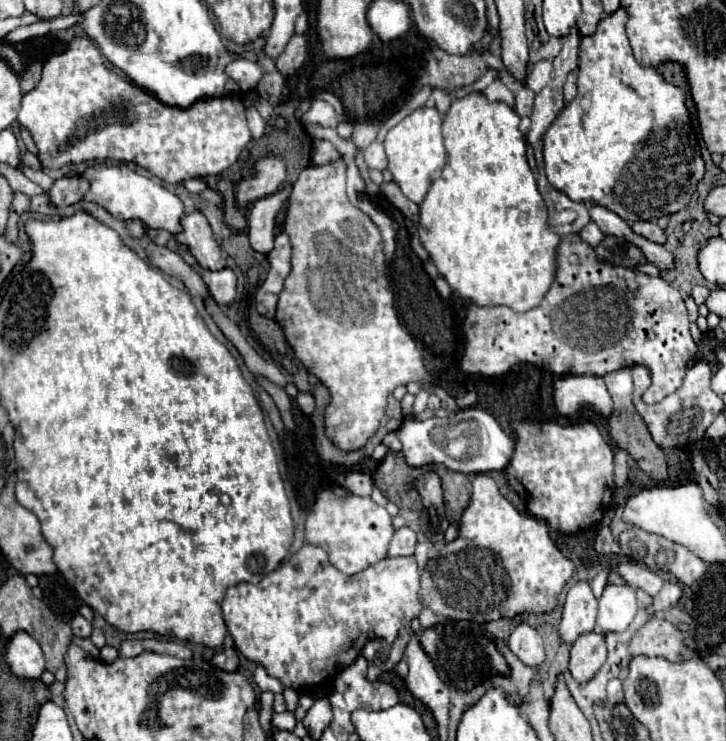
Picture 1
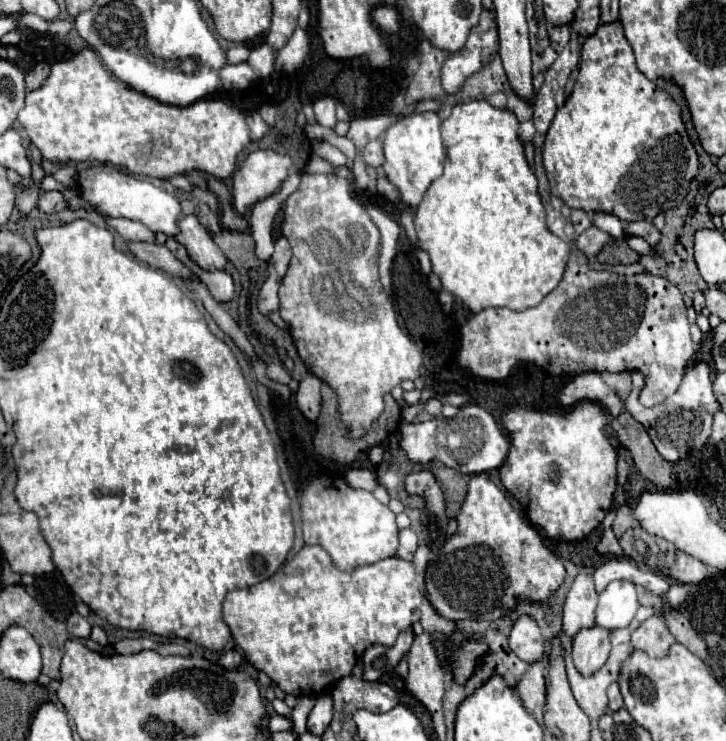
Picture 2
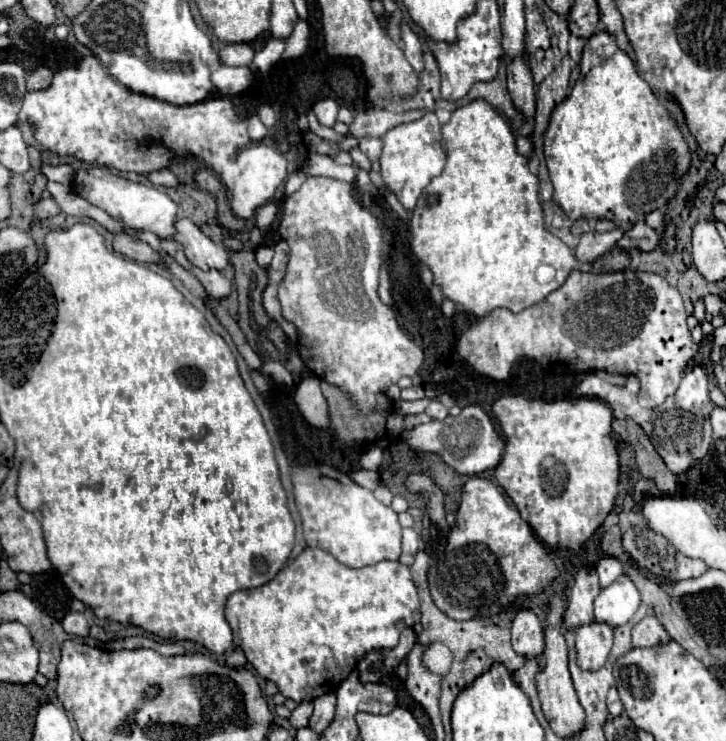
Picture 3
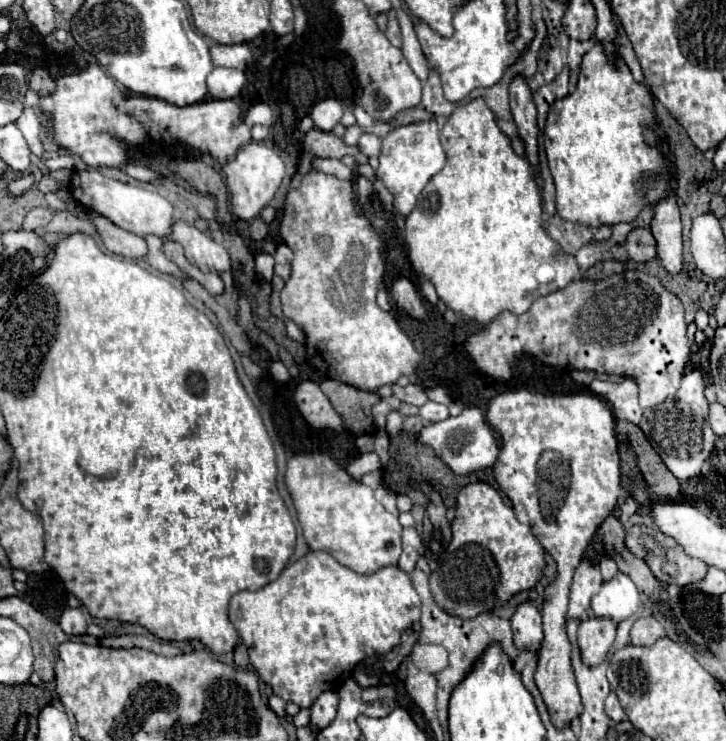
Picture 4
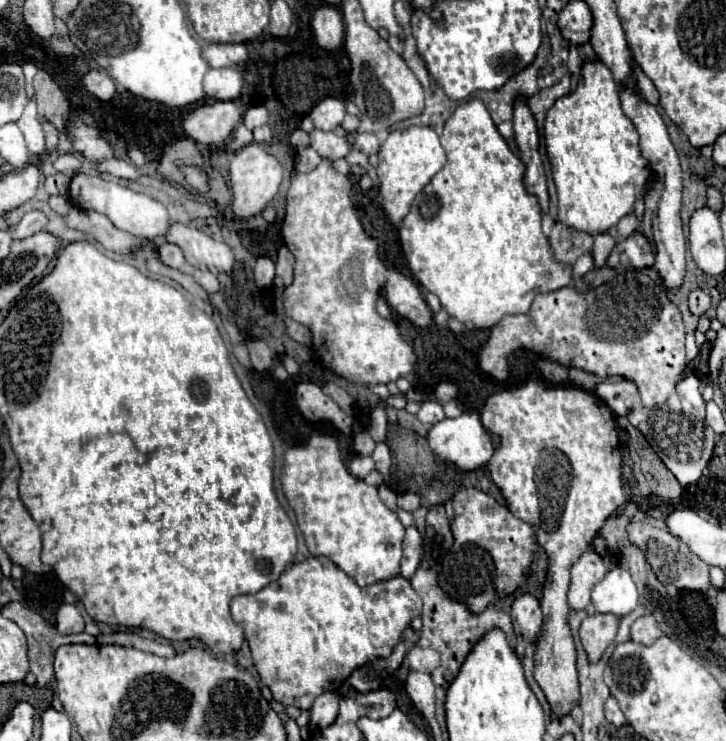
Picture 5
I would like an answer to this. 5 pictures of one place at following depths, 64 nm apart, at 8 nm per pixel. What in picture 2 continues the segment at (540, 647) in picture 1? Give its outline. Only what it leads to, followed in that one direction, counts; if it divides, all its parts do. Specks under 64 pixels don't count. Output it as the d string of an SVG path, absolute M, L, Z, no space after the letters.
M520 616L508 636L512 652L528 664L538 662L544 654L544 640L536 626L536 622L530 616Z

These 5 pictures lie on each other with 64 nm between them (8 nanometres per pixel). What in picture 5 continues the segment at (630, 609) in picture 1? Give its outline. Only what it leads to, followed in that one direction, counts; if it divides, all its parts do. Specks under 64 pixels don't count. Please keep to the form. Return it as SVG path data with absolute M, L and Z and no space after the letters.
M614 566L604 576L604 580L594 588L594 592L592 592L592 604L594 604L596 612L600 612L600 614L614 614L618 618L630 614L638 606L638 590L636 590L636 584L632 582L630 572L624 570L624 568L620 568L620 566Z

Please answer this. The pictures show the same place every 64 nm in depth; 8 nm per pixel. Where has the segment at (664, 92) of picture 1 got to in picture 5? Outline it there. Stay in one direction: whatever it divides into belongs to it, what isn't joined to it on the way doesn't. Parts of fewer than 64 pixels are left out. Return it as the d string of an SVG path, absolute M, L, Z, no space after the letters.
M586 60L578 88L548 110L544 122L544 142L558 190L558 218L588 234L608 232L626 214L634 212L634 202L648 192L652 170L638 146L638 132L620 104L622 86L600 60Z

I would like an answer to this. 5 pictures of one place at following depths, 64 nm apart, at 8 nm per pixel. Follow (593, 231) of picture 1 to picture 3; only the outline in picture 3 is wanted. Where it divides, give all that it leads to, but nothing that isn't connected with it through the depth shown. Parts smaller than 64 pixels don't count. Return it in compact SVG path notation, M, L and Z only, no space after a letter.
M616 228L612 232L586 232L582 234L578 246L576 246L576 258L580 262L594 262L598 256L602 256L606 250L610 250L620 238L624 236L622 228Z

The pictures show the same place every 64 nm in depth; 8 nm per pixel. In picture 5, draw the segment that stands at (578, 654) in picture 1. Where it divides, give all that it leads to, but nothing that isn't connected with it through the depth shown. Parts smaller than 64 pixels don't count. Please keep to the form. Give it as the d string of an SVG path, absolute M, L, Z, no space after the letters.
M592 614L582 620L578 634L590 662L598 662L604 650L614 642L618 622L620 620L612 614Z

